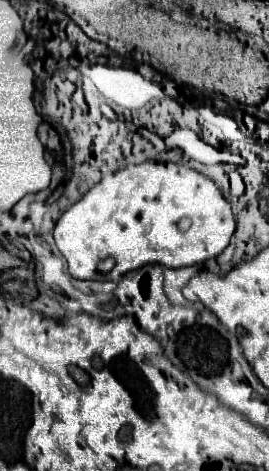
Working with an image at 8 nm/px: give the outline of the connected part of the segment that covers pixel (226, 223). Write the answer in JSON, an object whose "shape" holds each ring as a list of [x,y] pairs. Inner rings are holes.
{"shape":[[[143,162],[129,164],[123,170],[105,176],[95,184],[77,204],[73,204],[55,226],[55,242],[69,264],[69,274],[77,280],[91,280],[97,262],[113,256],[115,268],[111,280],[117,280],[129,270],[137,270],[145,264],[161,264],[169,268],[203,264],[209,258],[219,256],[231,242],[235,232],[235,218],[229,202],[213,180],[199,174],[193,168],[171,162]]]}

